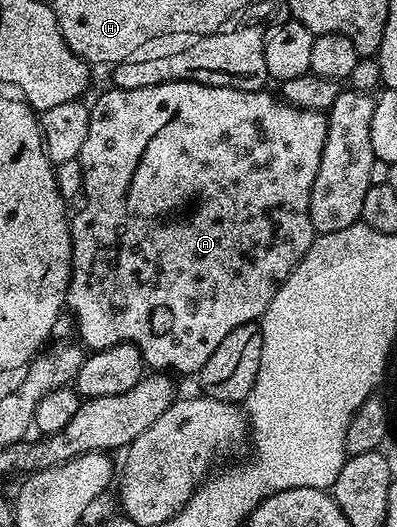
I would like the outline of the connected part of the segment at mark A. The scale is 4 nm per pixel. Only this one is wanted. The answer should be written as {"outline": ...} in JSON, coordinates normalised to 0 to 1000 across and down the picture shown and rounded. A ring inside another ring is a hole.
{"outline":[[[433,154],[433,156],[431,156],[431,157],[416,157],[416,159],[413,159],[413,161],[383,161],[383,163],[380,163],[380,165],[365,165],[365,167],[363,167],[363,169],[302,169],[302,167],[300,167],[300,165],[287,165],[287,167],[285,167],[285,169],[275,169],[275,171],[277,171],[277,173],[267,173],[267,175],[262,175],[262,176],[259,176],[259,180],[257,180],[257,182],[252,182],[252,184],[249,184],[249,188],[247,188],[247,190],[242,190],[242,192],[239,192],[239,195],[232,195],[232,201],[229,201],[229,203],[227,203],[227,228],[224,228],[224,230],[222,230],[222,260],[212,260],[212,283],[209,283],[209,285],[207,285],[207,290],[204,290],[204,296],[202,296],[202,304],[204,304],[204,309],[207,309],[207,321],[209,321],[209,355],[207,355],[207,370],[209,370],[209,372],[212,372],[212,380],[214,380],[214,378],[217,378],[217,387],[212,387],[212,389],[209,389],[209,393],[207,393],[207,395],[202,395],[202,397],[199,397],[199,400],[196,400],[196,402],[191,402],[191,404],[189,404],[189,402],[184,402],[184,408],[181,408],[181,414],[179,414],[179,417],[176,417],[176,455],[179,455],[179,457],[181,457],[181,495],[179,495],[179,497],[176,497],[176,545],[174,545],[174,546],[171,546],[171,550],[166,550],[166,583],[169,583],[169,584],[171,584],[171,590],[174,590],[174,594],[176,594],[176,596],[181,596],[181,598],[184,598],[184,600],[186,600],[186,605],[189,605],[189,617],[191,617],[191,620],[194,620],[194,641],[196,641],[196,643],[199,643],[199,645],[202,645],[202,651],[204,651],[204,655],[207,655],[207,658],[212,658],[212,660],[217,660],[217,662],[224,662],[224,664],[227,664],[227,666],[229,666],[229,668],[242,668],[242,666],[259,666],[259,664],[262,664],[262,662],[272,662],[272,660],[275,660],[275,658],[290,658],[290,657],[292,657],[292,655],[302,655],[302,653],[305,653],[305,651],[327,651],[327,653],[332,653],[332,657],[338,657],[338,658],[345,658],[345,660],[348,660],[348,668],[350,668],[350,670],[355,670],[355,672],[358,672],[358,685],[360,685],[360,691],[365,691],[365,694],[368,694],[368,696],[370,696],[370,698],[378,698],[378,700],[385,700],[385,702],[388,702],[388,704],[390,704],[390,706],[398,706],[398,708],[441,708],[441,706],[438,706],[438,704],[451,704],[451,708],[453,708],[453,710],[458,710],[458,712],[489,712],[489,713],[496,713],[496,712],[499,712],[499,710],[501,710],[501,706],[506,706],[506,702],[509,702],[509,694],[514,694],[514,693],[516,693],[516,689],[519,689],[519,687],[521,687],[521,685],[524,685],[524,677],[534,677],[534,670],[544,670],[544,655],[554,655],[554,647],[564,647],[564,639],[574,639],[574,632],[584,632],[584,624],[594,624],[594,622],[597,622],[597,620],[602,620],[602,619],[605,619],[605,617],[615,617],[615,615],[617,615],[617,613],[650,613],[650,611],[652,611],[652,607],[657,607],[657,602],[660,602],[660,598],[662,598],[662,596],[665,596],[665,592],[668,592],[668,590],[670,590],[670,588],[673,588],[673,586],[675,586],[675,579],[678,579],[678,577],[680,577],[680,573],[683,573],[683,571],[685,571],[685,564],[695,564],[695,556],[698,556],[698,554],[700,554],[700,543],[703,543],[703,541],[705,541],[705,539],[708,539],[708,537],[710,537],[710,535],[715,535],[715,533],[718,533],[718,531],[720,531],[720,529],[723,529],[723,526],[725,526],[725,524],[730,524],[730,520],[736,520],[736,516],[741,516],[741,512],[743,512],[743,510],[746,510],[746,503],[748,503],[748,501],[751,501],[751,497],[753,497],[753,495],[758,495],[758,493],[761,493],[761,490],[763,490],[763,488],[766,488],[766,480],[776,480],[776,472],[778,472],[778,471],[781,471],[781,467],[783,467],[783,465],[786,465],[786,463],[788,463],[788,461],[791,461],[791,455],[793,455],[793,452],[796,452],[796,440],[793,440],[793,435],[791,435],[791,429],[788,429],[788,427],[786,427],[786,419],[783,419],[783,417],[781,417],[781,361],[783,361],[783,359],[786,359],[786,343],[796,343],[796,321],[806,321],[806,298],[809,298],[809,296],[811,296],[811,292],[814,292],[814,290],[816,290],[816,268],[819,268],[819,266],[821,266],[821,218],[819,218],[819,216],[814,216],[814,213],[806,213],[806,211],[778,211],[778,209],[776,209],[776,207],[756,207],[756,205],[753,205],[753,203],[738,203],[738,201],[736,201],[736,199],[725,199],[725,197],[723,197],[723,195],[713,195],[713,194],[710,194],[710,190],[708,190],[708,186],[703,186],[703,182],[700,182],[700,180],[698,180],[698,178],[690,178],[690,180],[678,180],[678,176],[675,176],[675,175],[678,175],[678,171],[670,171],[670,169],[662,169],[662,171],[657,171],[657,173],[617,173],[617,171],[615,171],[615,169],[584,169],[584,167],[582,167],[582,165],[537,165],[537,163],[534,163],[534,161],[504,161],[504,159],[501,159],[501,157],[476,157],[476,156],[474,156],[474,154]]]}

